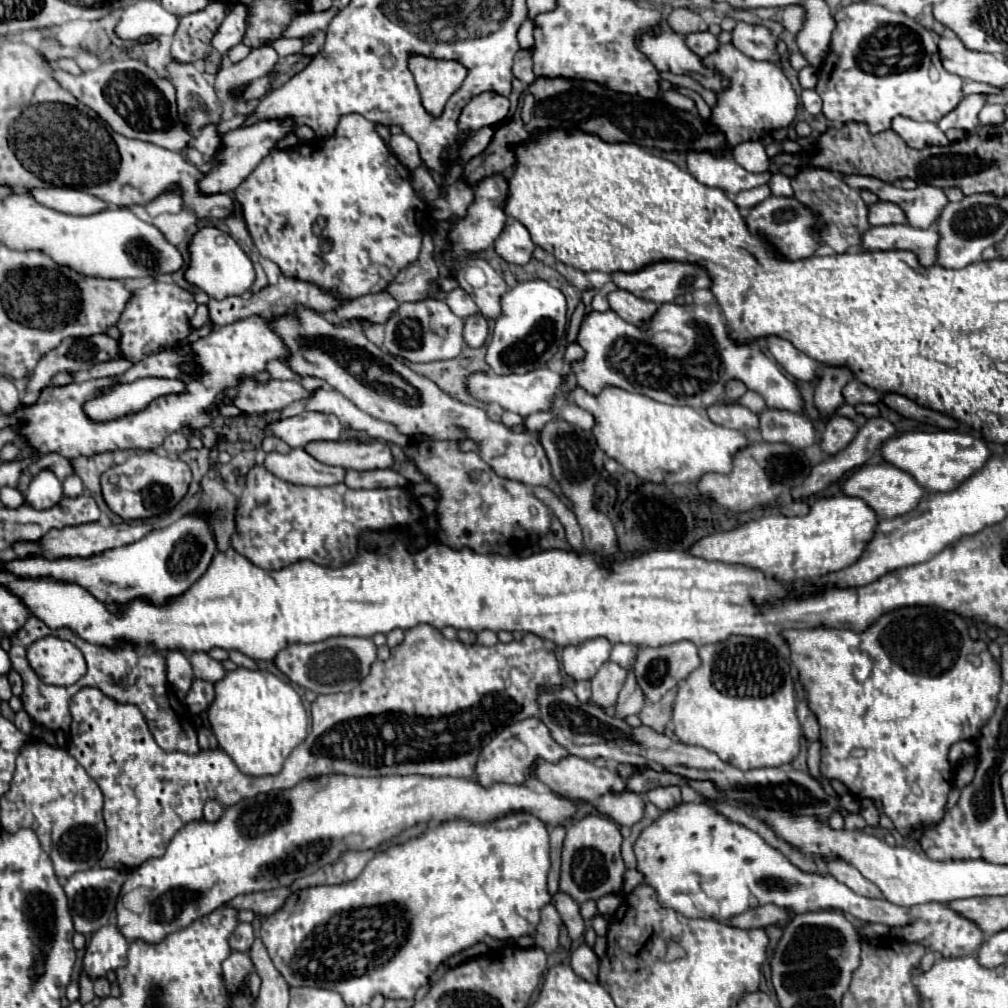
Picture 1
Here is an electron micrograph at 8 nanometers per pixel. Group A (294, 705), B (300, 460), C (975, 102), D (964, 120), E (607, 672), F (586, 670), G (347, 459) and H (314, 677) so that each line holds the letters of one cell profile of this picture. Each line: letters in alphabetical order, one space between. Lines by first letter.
A
B
C D
E
F
G
H

